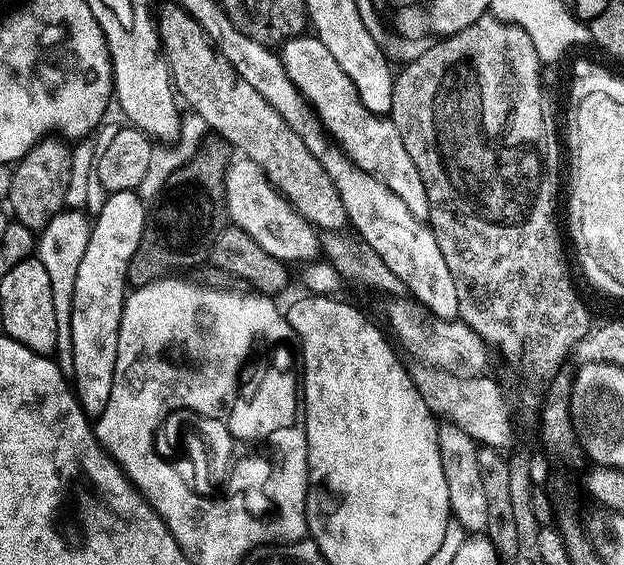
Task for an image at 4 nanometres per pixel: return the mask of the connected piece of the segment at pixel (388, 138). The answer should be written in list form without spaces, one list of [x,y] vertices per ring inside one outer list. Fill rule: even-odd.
[[[315,36],[285,39],[280,43],[279,57],[287,76],[311,103],[320,123],[327,130],[329,128],[328,133],[336,139],[340,149],[362,170],[381,179],[387,188],[391,188],[391,192],[395,192],[395,196],[407,204],[407,208],[411,208],[417,218],[428,219],[429,201],[419,168],[415,168],[415,160],[411,160],[411,155],[407,153],[403,136],[399,128],[395,128],[392,117],[372,114],[361,103],[361,97],[355,92],[355,84],[351,84],[339,60],[335,60],[335,56],[331,56],[331,52],[327,52],[325,45]]]

